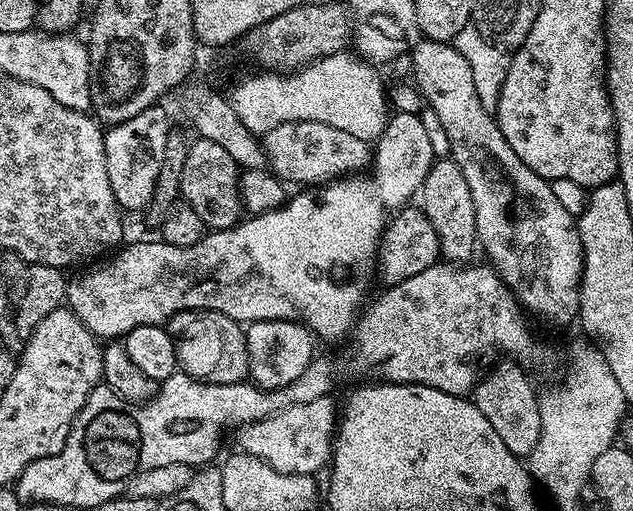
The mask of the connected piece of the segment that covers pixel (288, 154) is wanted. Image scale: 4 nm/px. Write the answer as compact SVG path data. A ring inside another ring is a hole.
M315 120L279 124L265 133L263 145L272 173L286 184L301 182L297 184L305 188L360 175L364 171L361 169L364 166L366 169L371 162L370 143L359 140L359 136L351 136L351 132L343 132L339 128L331 128L331 124L319 124Z

